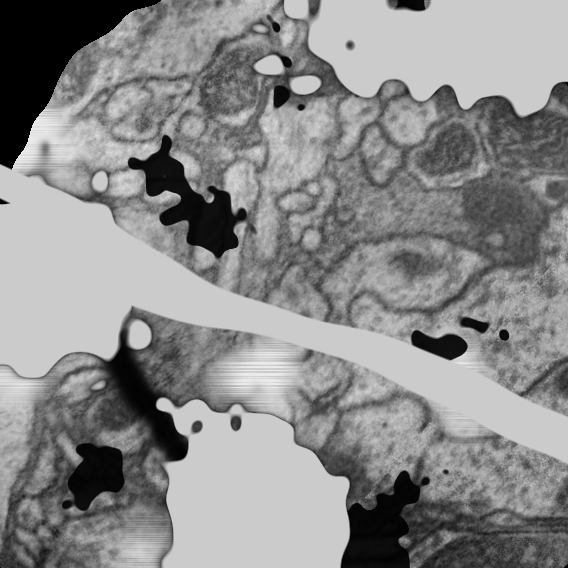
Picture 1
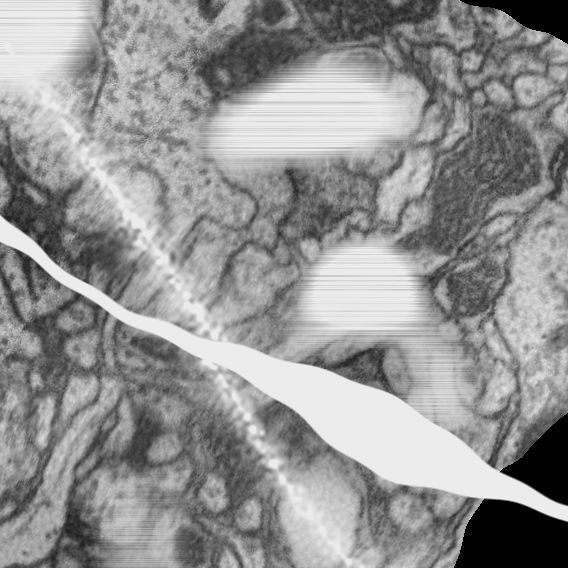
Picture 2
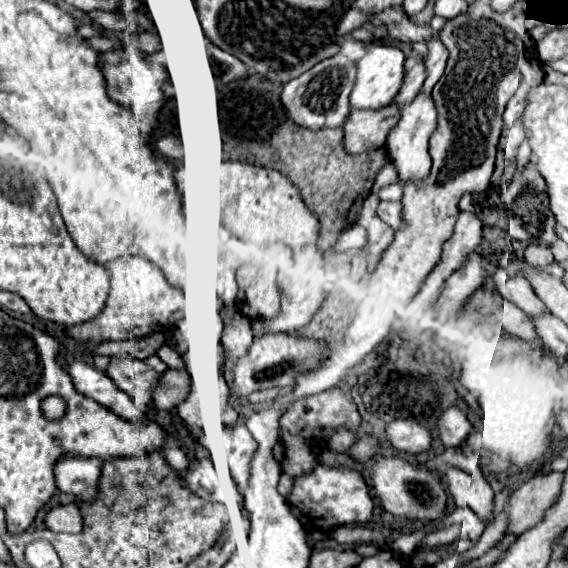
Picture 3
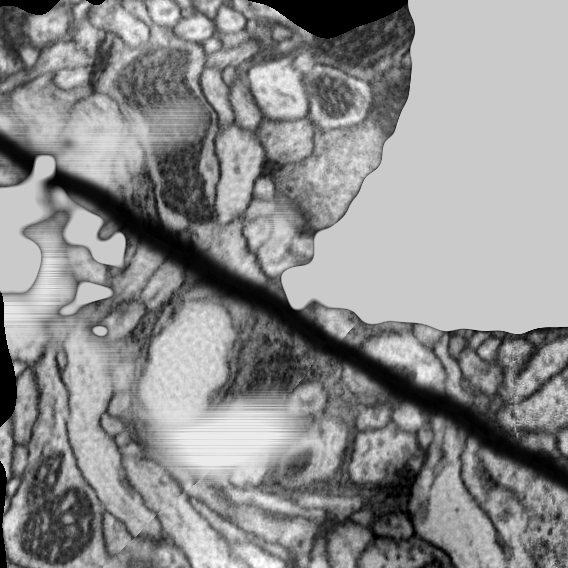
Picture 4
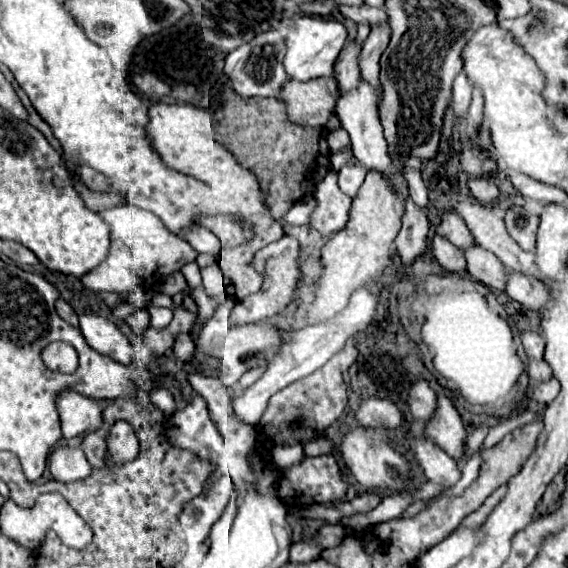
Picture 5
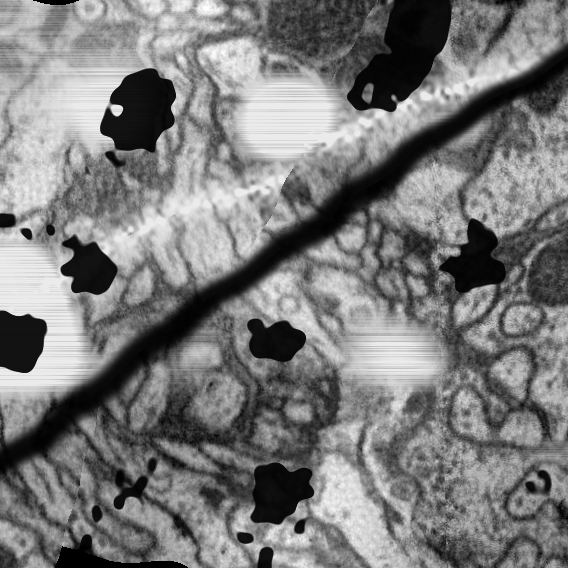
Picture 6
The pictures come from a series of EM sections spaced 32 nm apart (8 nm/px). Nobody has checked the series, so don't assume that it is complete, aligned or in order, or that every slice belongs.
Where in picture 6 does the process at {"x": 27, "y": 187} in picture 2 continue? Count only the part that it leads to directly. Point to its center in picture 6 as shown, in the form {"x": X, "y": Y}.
{"x": 427, "y": 212}

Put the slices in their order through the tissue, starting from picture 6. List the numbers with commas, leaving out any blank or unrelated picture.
6, 5, 4, 3, 2, 1

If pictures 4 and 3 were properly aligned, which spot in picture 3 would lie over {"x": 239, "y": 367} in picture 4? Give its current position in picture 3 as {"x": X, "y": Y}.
{"x": 447, "y": 376}

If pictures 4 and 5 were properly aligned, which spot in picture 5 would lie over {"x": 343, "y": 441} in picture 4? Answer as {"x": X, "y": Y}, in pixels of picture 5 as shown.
{"x": 351, "y": 459}

